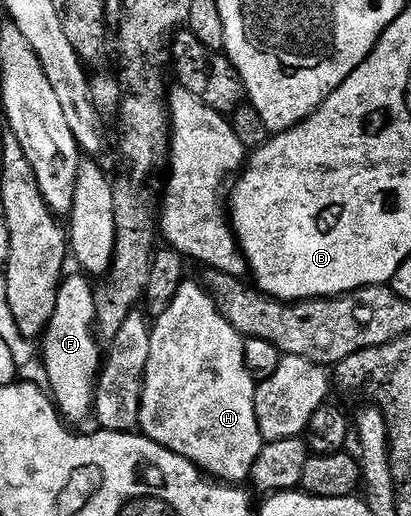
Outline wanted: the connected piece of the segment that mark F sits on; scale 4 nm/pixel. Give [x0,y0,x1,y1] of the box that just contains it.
[41,272,103,423]

